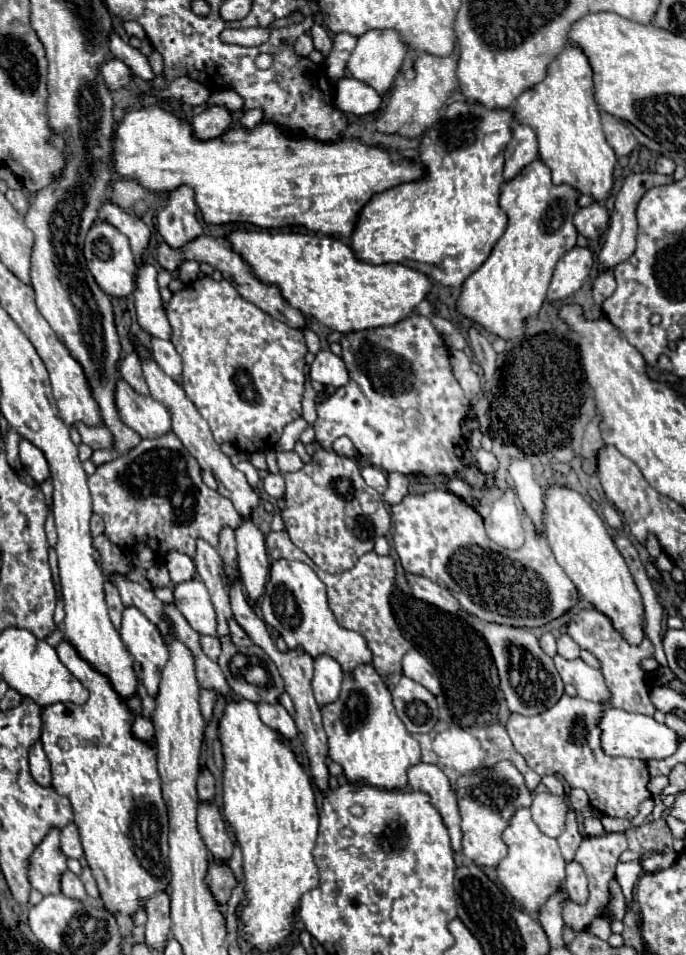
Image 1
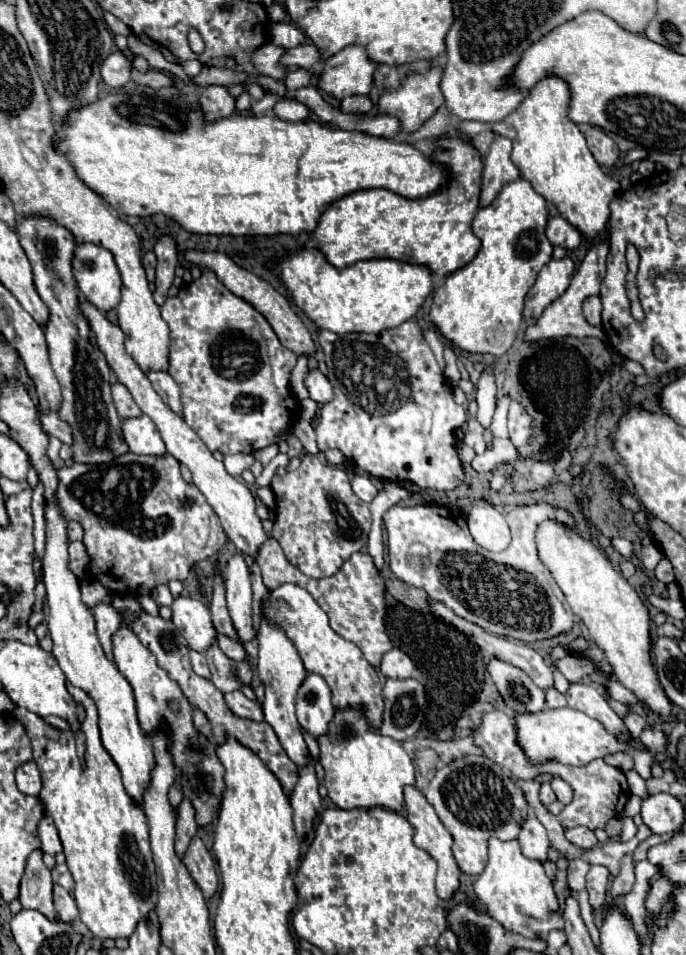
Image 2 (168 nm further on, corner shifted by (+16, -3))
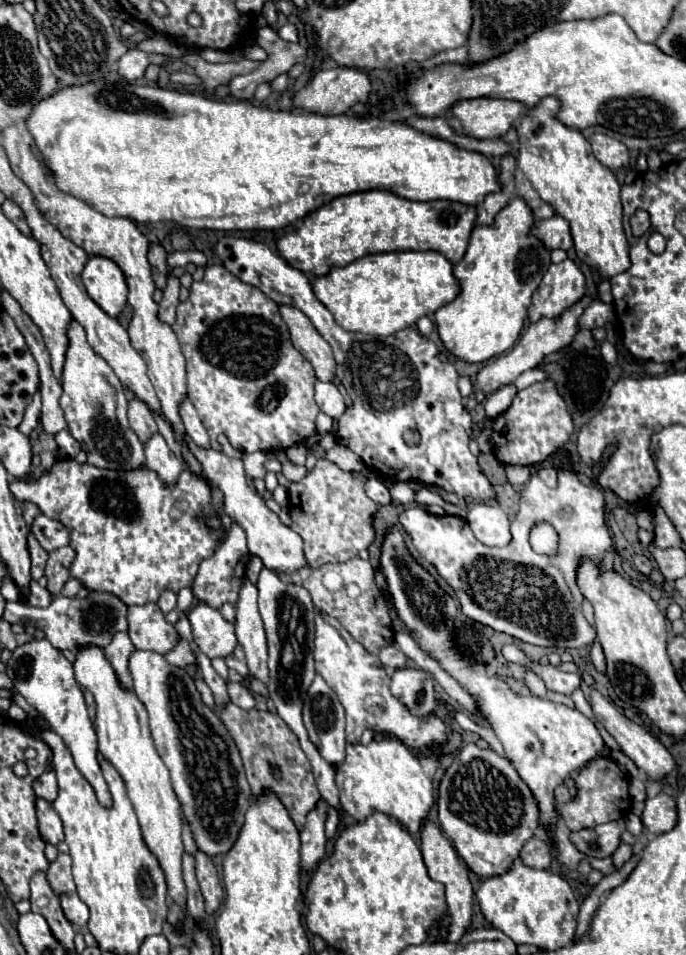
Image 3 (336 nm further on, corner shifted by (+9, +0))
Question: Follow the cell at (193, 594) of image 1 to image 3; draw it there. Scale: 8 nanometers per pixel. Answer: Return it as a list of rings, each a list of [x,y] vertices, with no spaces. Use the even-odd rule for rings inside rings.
[[[199,602],[189,608],[187,616],[193,628],[193,640],[203,654],[207,654],[209,658],[225,658],[233,652],[233,648],[237,646],[235,628],[219,614],[219,610],[211,608],[205,602]]]

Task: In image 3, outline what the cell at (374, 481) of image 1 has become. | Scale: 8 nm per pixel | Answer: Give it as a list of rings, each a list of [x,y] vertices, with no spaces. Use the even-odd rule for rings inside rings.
[[[369,478],[365,482],[365,492],[377,504],[389,504],[391,502],[391,494],[389,494],[387,486],[381,480],[377,480],[377,478]]]

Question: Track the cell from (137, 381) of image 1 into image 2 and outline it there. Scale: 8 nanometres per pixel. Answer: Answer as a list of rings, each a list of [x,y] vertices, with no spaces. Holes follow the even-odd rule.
[[[114,383],[112,385],[112,397],[114,397],[114,405],[118,409],[120,419],[130,419],[130,417],[140,417],[140,407],[132,401],[132,395],[128,393],[128,389],[124,389],[124,385]]]

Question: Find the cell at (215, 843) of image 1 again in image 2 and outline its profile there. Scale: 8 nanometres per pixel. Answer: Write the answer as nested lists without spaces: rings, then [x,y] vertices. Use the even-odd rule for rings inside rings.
[[[200,837],[192,839],[192,845],[188,847],[188,853],[184,855],[184,865],[202,891],[204,899],[210,899],[216,889],[218,889],[218,875],[216,875],[216,865],[210,857],[210,851],[204,847]]]

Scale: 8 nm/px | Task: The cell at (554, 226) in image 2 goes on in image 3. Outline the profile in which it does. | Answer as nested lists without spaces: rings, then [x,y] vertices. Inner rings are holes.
[[[555,214],[549,220],[535,222],[535,228],[531,230],[531,234],[537,236],[539,240],[543,240],[543,244],[549,250],[555,250],[555,248],[569,250],[573,246],[573,236],[571,236],[569,222],[559,214]]]

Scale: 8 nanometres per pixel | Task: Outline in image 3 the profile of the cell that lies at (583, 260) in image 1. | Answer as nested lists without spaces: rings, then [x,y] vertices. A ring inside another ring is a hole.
[[[573,260],[551,264],[532,296],[528,318],[537,322],[543,316],[557,318],[565,308],[585,294],[585,276]]]

